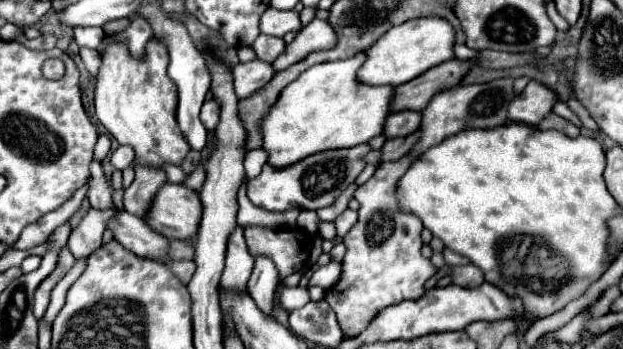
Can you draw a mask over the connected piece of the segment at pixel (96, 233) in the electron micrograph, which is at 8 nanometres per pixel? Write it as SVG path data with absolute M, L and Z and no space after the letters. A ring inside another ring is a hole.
M114 203L108 207L108 211L96 211L96 209L88 211L88 215L70 233L70 239L68 239L68 247L76 259L92 255L92 251L96 251L102 245L106 219L110 219L116 213L118 213L118 207Z

